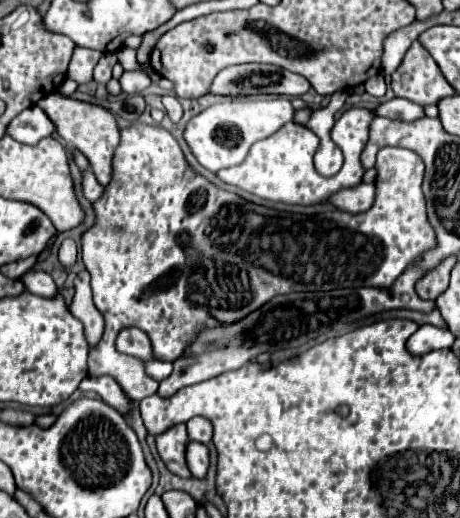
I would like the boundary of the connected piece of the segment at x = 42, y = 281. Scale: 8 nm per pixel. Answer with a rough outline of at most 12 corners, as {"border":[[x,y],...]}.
{"border":[[28,271],[20,277],[26,291],[54,297],[56,285],[46,271]]}

